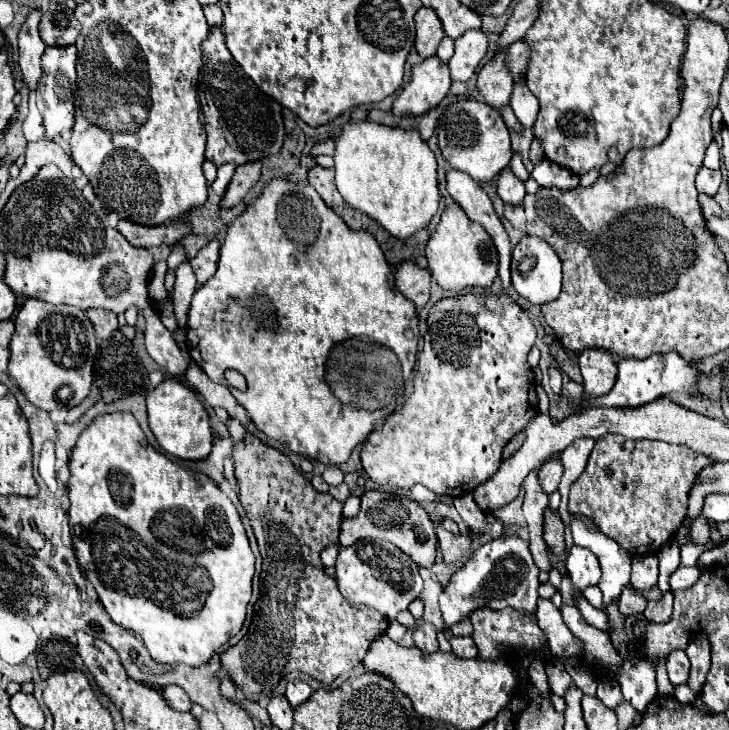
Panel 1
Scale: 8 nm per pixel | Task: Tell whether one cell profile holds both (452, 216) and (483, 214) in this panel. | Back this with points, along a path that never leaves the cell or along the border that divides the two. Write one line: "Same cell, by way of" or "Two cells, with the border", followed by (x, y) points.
Two cells, with the border (451, 201), (458, 203), (466, 212), (468, 218), (481, 224), (484, 230), (492, 237), (493, 245), (498, 253), (498, 277)

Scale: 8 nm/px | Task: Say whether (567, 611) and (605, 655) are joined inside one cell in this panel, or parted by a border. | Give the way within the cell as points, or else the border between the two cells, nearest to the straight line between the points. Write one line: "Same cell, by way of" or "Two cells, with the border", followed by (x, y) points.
Same cell, by way of (588, 636)

